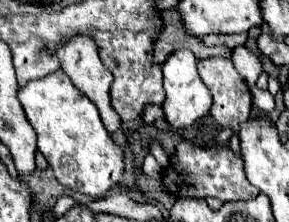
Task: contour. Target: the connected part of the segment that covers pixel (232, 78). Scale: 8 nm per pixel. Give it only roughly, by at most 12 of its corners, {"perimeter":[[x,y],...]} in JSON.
{"perimeter":[[227,58],[199,60],[211,116],[237,132],[251,112],[247,82]]}

